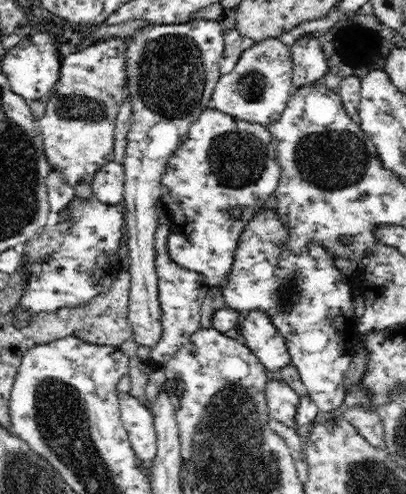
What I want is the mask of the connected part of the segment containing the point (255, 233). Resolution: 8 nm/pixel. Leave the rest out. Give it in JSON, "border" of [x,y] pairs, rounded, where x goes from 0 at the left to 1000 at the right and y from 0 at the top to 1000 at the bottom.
{"border":[[[660,423],[640,427],[640,431],[611,451],[611,457],[601,462],[596,476],[589,480],[579,518],[574,520],[574,538],[569,540],[557,571],[544,579],[544,597],[552,599],[557,619],[584,632],[618,632],[621,628],[655,632],[655,638],[665,642],[680,666],[700,680],[702,696],[714,715],[717,735],[732,743],[741,773],[754,781],[756,800],[778,818],[786,832],[800,832],[803,836],[818,834],[830,824],[837,824],[847,812],[852,791],[845,779],[845,763],[865,737],[877,696],[884,694],[882,680],[887,674],[879,668],[882,648],[872,638],[872,621],[867,619],[869,605],[877,601],[877,559],[862,563],[842,555],[823,534],[828,524],[820,524],[818,518],[798,506],[798,500],[788,498],[786,490],[764,488],[739,512],[719,512],[709,502],[700,500],[704,488],[709,488],[709,466],[700,464],[677,427]]]}

